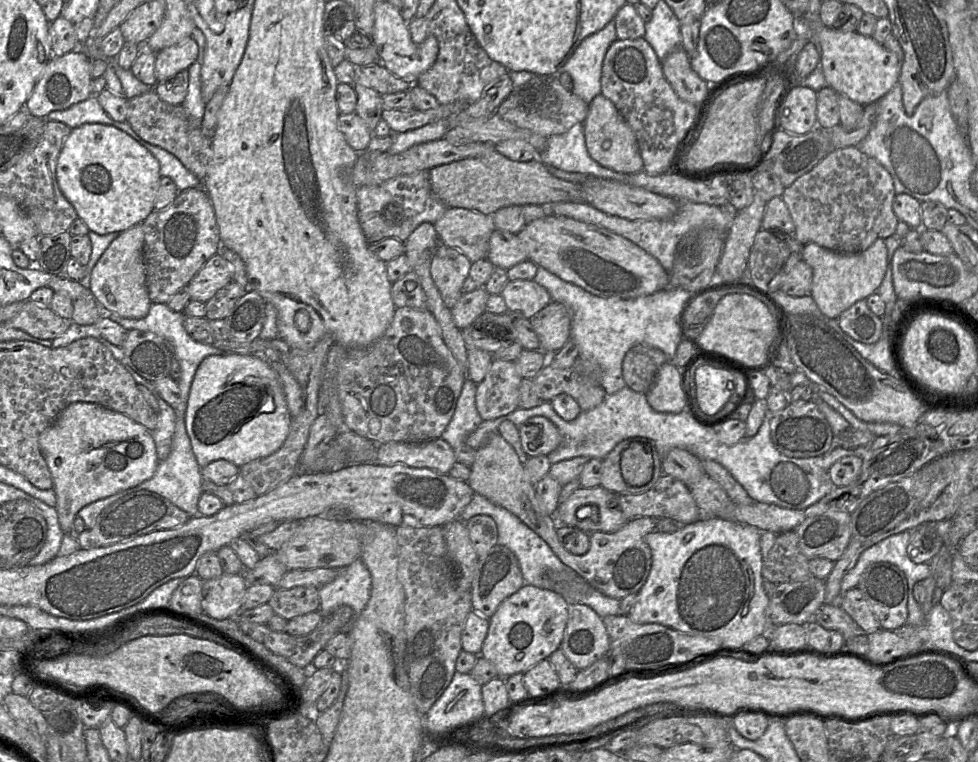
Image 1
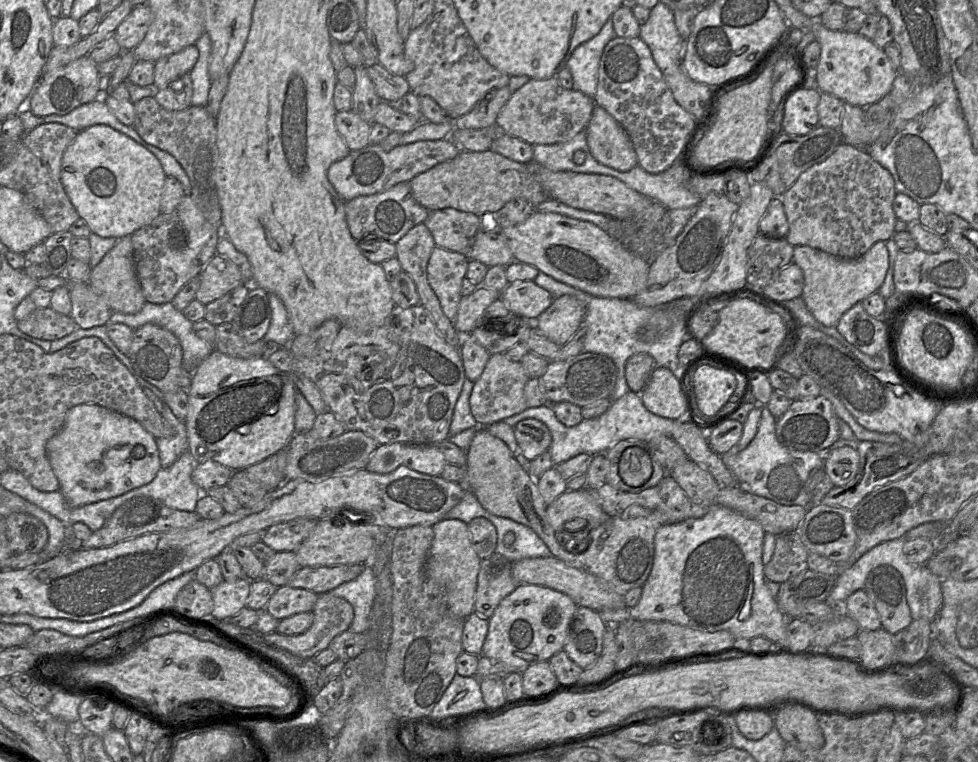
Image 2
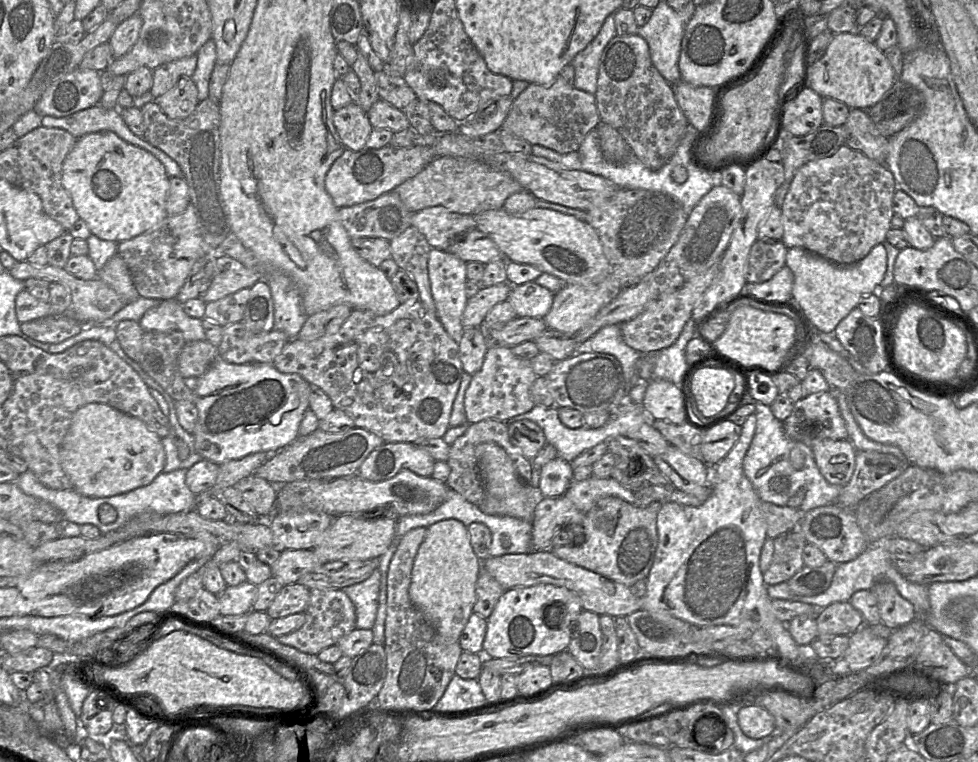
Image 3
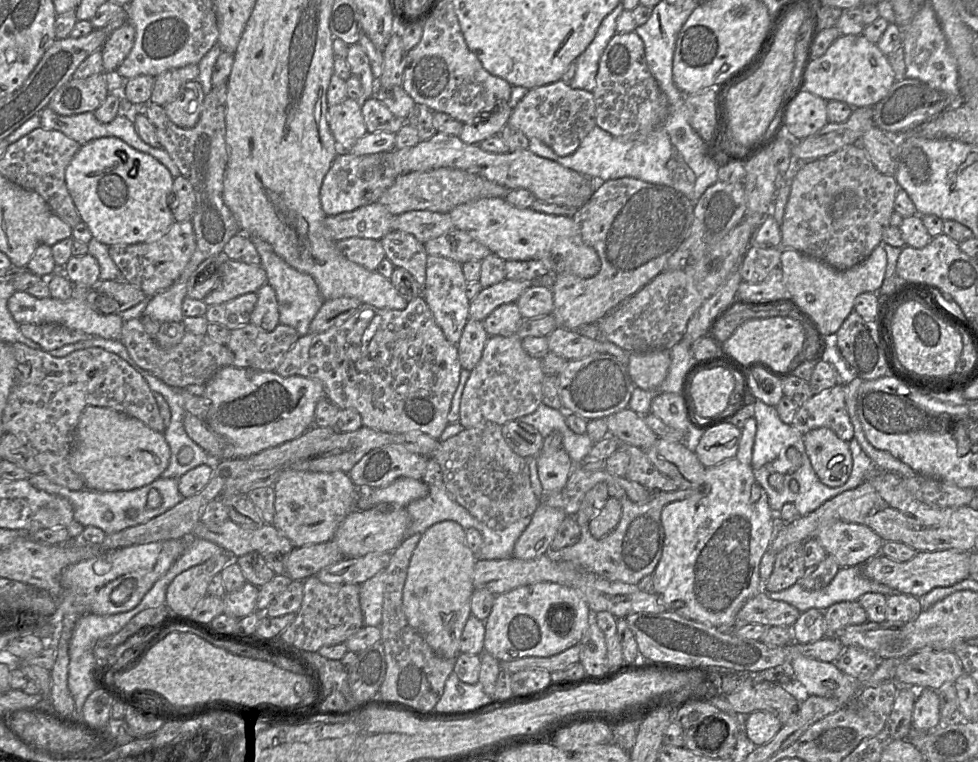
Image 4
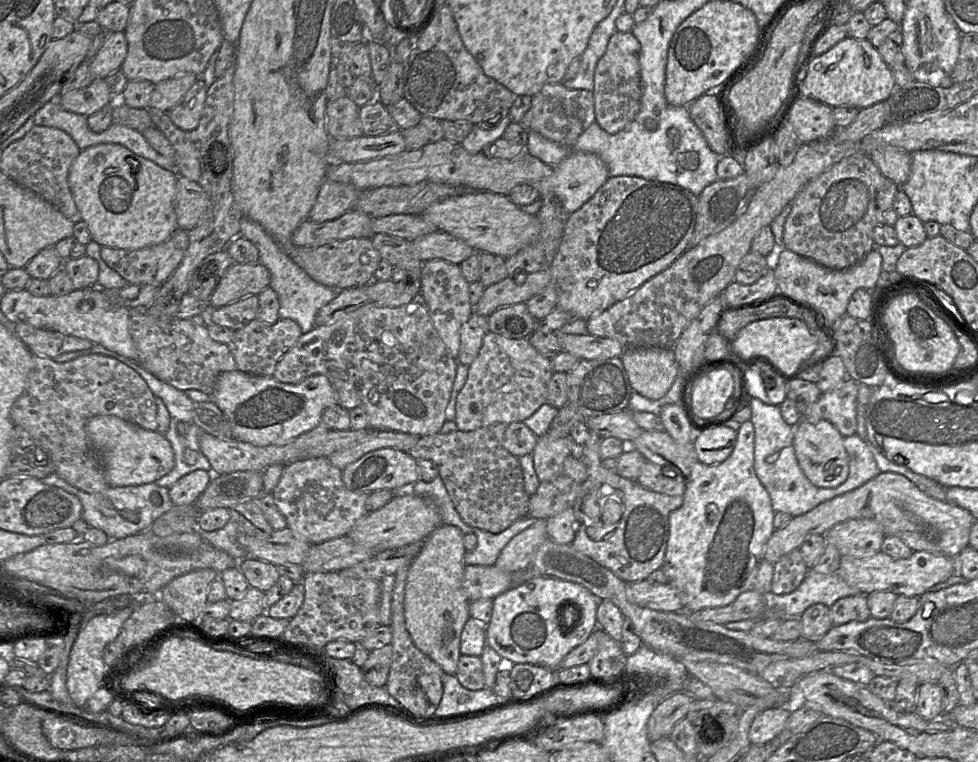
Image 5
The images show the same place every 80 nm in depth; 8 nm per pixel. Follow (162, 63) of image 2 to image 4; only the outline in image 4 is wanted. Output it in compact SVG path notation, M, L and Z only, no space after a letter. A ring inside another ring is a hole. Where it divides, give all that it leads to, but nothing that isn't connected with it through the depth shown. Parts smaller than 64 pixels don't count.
M196 64L170 69L159 74L154 79L150 102L166 106L177 98L184 83L197 79L198 75L199 69Z

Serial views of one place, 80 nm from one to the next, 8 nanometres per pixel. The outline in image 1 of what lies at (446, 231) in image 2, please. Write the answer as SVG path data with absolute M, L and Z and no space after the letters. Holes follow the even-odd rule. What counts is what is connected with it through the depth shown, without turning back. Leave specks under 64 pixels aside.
M447 208L433 226L438 235L439 244L459 250L471 263L487 259L490 238L495 230L492 216L464 208Z

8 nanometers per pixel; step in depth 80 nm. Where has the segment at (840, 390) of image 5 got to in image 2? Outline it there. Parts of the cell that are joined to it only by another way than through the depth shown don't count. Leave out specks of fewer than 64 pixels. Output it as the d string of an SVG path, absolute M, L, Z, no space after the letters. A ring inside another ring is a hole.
M821 395L815 399L792 400L789 409L776 420L775 430L783 446L798 451L826 453L840 439L839 418L831 402Z

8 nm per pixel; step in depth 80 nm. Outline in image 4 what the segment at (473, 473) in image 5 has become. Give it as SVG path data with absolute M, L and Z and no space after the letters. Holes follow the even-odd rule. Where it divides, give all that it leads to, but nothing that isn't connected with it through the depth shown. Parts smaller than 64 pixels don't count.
M493 422L482 423L476 427L464 429L457 435L445 440L439 440L437 448L430 456L431 459L435 460L441 467L442 480L446 486L447 491L451 497L462 507L464 507L473 517L480 522L486 524L489 528L494 530L503 530L512 523L524 517L531 517L535 512L536 508L540 503L540 499L535 495L530 482L530 471L527 464L527 460L524 457L516 454L506 443L502 435L502 426Z

